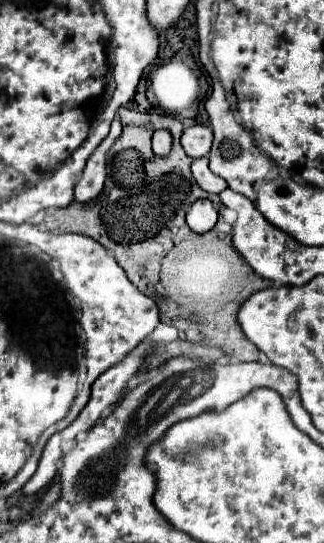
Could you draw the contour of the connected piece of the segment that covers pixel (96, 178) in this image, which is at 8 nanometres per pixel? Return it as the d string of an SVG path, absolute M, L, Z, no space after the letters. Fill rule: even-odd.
M116 118L112 122L110 134L104 138L104 142L96 148L96 152L86 162L84 174L74 188L74 200L76 202L90 202L90 200L100 196L100 192L104 188L104 178L106 178L106 170L104 170L106 168L106 158L104 158L104 154L114 144L114 140L118 140L120 132L122 132L122 122Z

